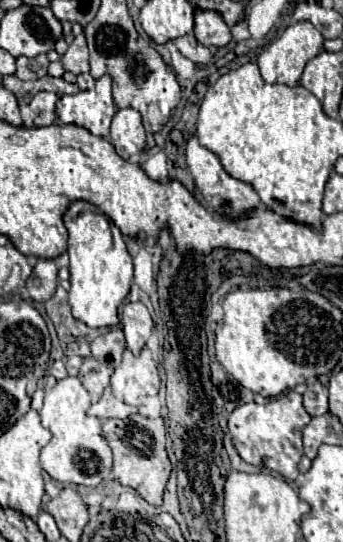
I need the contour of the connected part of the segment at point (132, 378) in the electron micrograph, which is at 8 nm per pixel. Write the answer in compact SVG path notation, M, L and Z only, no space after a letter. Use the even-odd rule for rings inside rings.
M145 347L139 357L129 349L123 353L123 363L111 375L111 387L117 399L127 405L139 407L145 397L159 393L159 371L157 363L151 357L151 351Z

